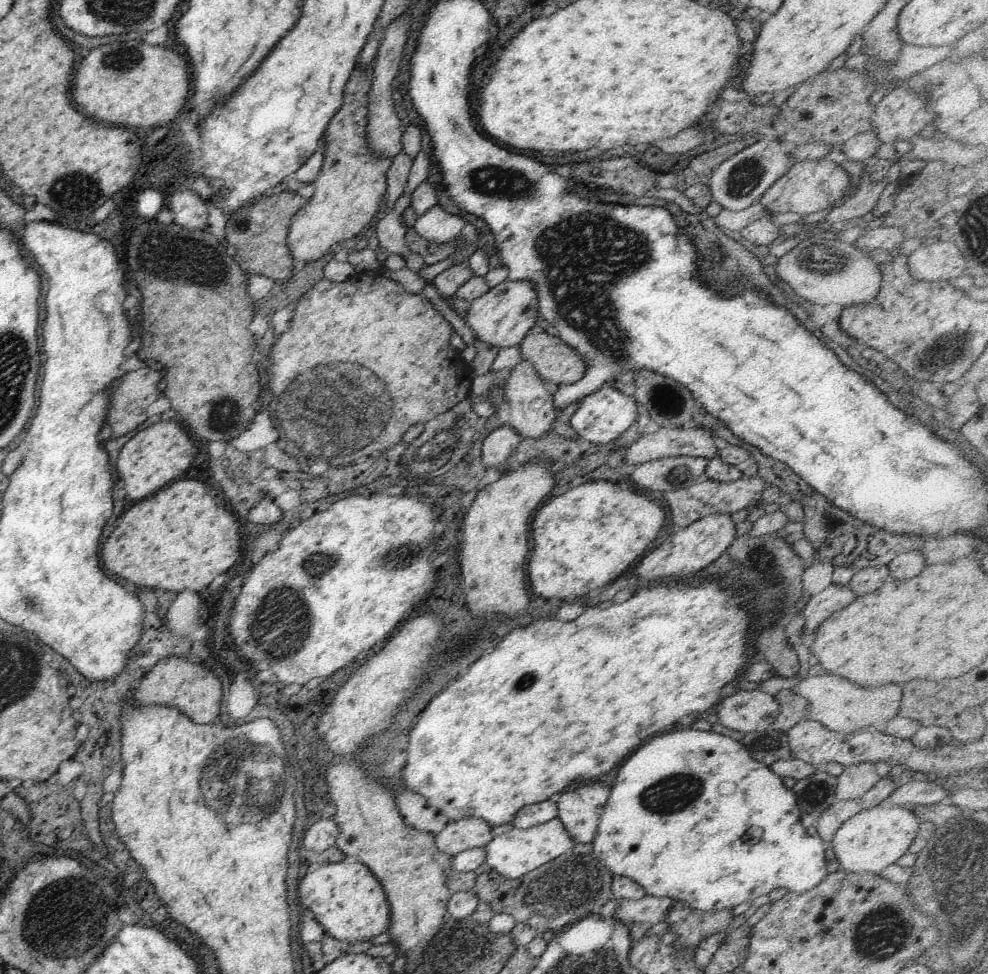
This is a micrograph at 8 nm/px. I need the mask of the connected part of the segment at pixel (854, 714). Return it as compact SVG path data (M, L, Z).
M810 674L802 682L792 687L792 690L808 700L808 716L810 720L816 720L826 726L832 732L854 732L861 728L874 727L882 730L890 720L898 717L903 696L902 684L886 684L878 688L864 688L848 682L848 678L824 674Z

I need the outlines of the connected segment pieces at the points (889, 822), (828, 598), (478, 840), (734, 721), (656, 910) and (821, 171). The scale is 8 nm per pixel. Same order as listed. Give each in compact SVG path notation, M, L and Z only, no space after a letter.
M877 805L859 812L840 826L832 840L840 869L852 874L868 872L879 875L886 866L894 864L908 852L921 823L914 811L906 806Z
M836 584L814 594L810 600L804 603L806 605L804 637L806 638L806 634L816 632L816 626L820 624L820 620L826 620L826 616L830 616L832 612L848 606L850 600L854 600L854 598L856 596L848 586L838 586Z
M474 817L448 823L436 834L436 848L453 857L462 851L482 847L494 838L492 828L486 820Z
M756 689L724 698L716 708L714 720L734 732L748 734L769 729L778 714L780 704L776 698Z
M646 895L636 900L618 899L616 904L618 906L616 906L613 918L620 920L626 928L631 928L634 924L654 925L665 920L666 914L670 912L672 904L676 904L676 900Z
M827 157L816 161L793 161L791 167L758 200L771 214L798 212L805 215L826 206L838 206L838 201L850 194L853 181L840 164Z

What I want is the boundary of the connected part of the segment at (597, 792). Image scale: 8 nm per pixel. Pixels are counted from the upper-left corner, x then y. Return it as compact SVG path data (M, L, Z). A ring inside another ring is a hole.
M594 782L578 790L568 790L560 796L556 806L556 817L564 824L564 830L574 842L588 844L596 838L600 816L606 806L610 788Z

